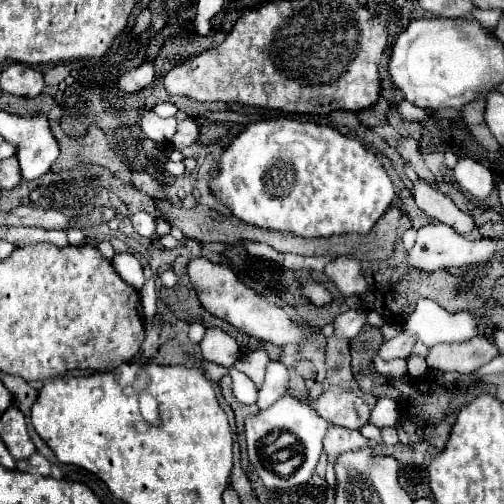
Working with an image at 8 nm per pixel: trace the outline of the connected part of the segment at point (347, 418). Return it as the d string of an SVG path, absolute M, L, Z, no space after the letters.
M336 385L326 387L326 391L316 401L310 401L308 397L306 403L310 403L312 409L316 409L324 419L332 421L332 425L348 429L360 429L370 417L370 409L362 397Z

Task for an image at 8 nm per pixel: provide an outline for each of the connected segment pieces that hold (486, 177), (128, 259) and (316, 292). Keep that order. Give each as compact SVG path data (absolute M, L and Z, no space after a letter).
M460 159L452 171L454 171L454 179L458 181L458 185L472 197L486 199L490 195L494 181L486 165L474 159Z
M120 253L120 255L114 255L112 259L112 265L116 269L116 273L128 283L132 285L134 289L142 289L144 285L144 277L140 275L140 261L132 255L132 253Z
M300 279L302 283L302 293L314 303L314 305L326 305L332 301L332 295L326 291L326 287L322 283L316 283L312 279Z

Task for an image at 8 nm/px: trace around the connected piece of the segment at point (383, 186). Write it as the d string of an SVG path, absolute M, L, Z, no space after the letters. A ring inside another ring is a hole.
M274 117L274 119L264 119L264 121L248 125L224 151L224 155L220 159L220 173L210 181L210 187L220 197L220 201L224 205L228 205L232 209L232 213L238 219L242 219L244 223L250 223L256 227L266 227L266 229L278 229L278 231L294 233L300 237L332 237L332 235L346 235L346 233L368 233L394 199L394 185L392 185L390 177L386 175L378 157L372 151L368 151L360 141L350 139L350 137L342 135L338 129L332 129L328 125L318 125L314 121L302 123L302 121L296 121L290 117Z

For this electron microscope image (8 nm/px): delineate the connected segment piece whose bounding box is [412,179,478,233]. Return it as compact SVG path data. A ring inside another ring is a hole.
M416 181L414 187L412 187L412 195L416 199L416 205L426 213L430 215L432 219L440 221L440 223L446 223L450 227L454 227L458 233L472 233L476 227L474 219L460 211L450 197L446 197L442 191L438 191L438 187L434 187L432 183L426 183L426 181Z

